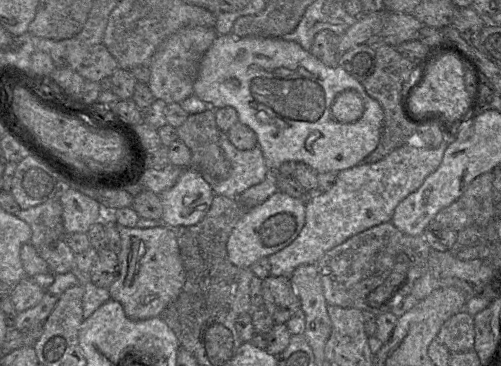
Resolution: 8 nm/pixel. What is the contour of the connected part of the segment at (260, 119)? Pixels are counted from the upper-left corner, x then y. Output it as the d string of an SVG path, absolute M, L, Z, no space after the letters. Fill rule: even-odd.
M231 33L217 35L201 60L193 90L195 96L214 110L233 107L237 111L238 122L247 125L257 136L257 146L263 153L268 172L262 183L250 187L238 197L238 202L245 210L263 203L278 191L277 173L284 162L304 163L317 173L338 173L360 164L379 144L384 119L380 104L344 69L338 65L324 65L294 41L285 41L282 38L236 37ZM344 91L356 92L364 104L362 116L352 123L339 123L332 117L332 104Z

